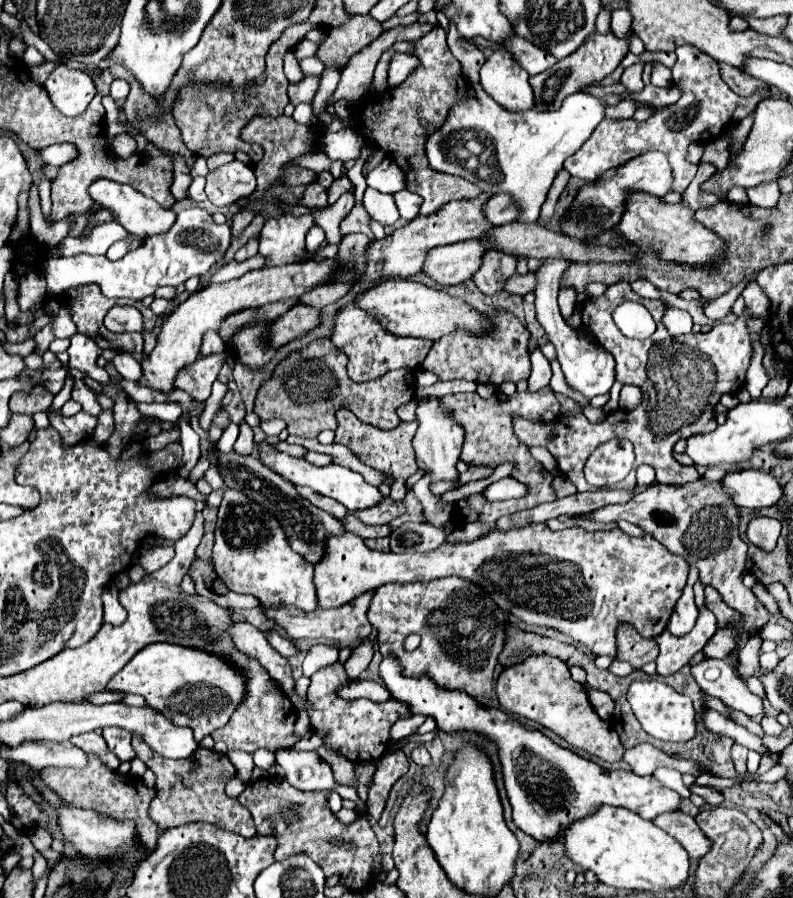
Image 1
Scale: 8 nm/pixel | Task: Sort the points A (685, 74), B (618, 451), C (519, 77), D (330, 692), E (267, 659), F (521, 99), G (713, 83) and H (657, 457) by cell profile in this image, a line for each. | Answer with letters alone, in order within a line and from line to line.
A G
B
C F
D
E
H

